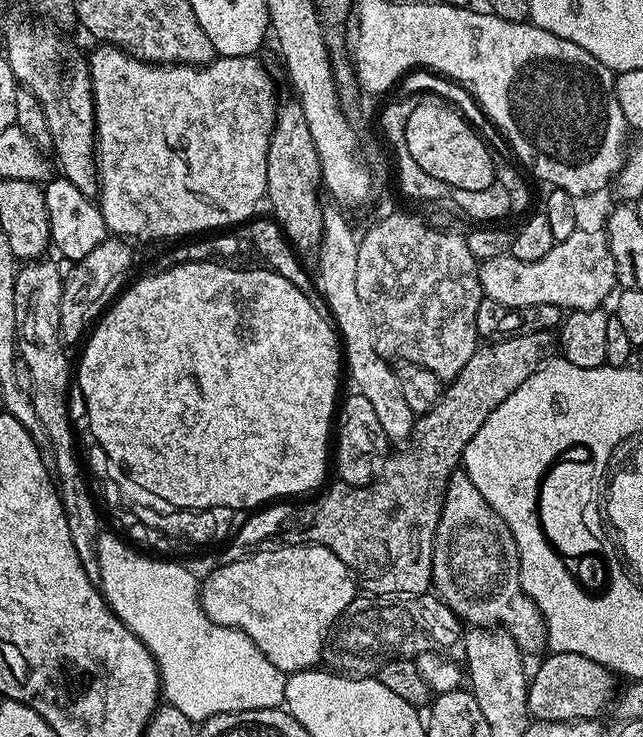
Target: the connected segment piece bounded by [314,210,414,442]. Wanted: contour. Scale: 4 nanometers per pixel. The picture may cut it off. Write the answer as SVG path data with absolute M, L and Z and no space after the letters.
M324 212L324 229L320 239L320 247L315 253L316 272L314 279L317 291L328 303L331 312L331 323L334 325L338 339L342 345L342 360L346 365L346 376L352 379L352 388L362 394L362 398L372 403L372 407L387 434L389 441L407 441L412 435L414 413L402 398L402 390L398 390L398 378L393 365L379 356L375 349L372 335L372 324L368 310L358 298L357 291L357 259L358 236L352 233L348 220L340 212Z

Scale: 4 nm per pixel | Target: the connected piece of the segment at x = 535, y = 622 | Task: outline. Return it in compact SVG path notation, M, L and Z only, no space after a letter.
M453 472L444 489L440 521L432 543L432 588L435 595L465 625L499 625L510 634L521 653L543 653L548 643L544 615L522 590L519 563L504 564L504 540L506 544L504 519L489 506L482 494L478 494L467 472Z

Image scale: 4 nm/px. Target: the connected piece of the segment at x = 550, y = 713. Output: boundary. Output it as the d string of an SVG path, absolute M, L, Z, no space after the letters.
M552 652L545 655L536 673L531 673L528 681L528 714L533 721L553 720L596 720L604 712L604 707L611 705L614 693L617 691L617 677L609 672L606 666L594 662L590 658L582 658L582 654L566 654L565 652Z

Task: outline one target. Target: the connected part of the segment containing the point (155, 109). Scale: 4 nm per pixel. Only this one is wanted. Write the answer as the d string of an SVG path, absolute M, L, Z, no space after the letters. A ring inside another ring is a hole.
M101 43L93 50L90 55L90 73L92 77L92 101L96 107L96 178L98 181L98 203L100 213L104 219L104 225L109 233L117 238L131 238L130 236L180 236L176 238L188 238L193 234L208 234L211 228L220 228L216 230L228 230L233 226L239 226L257 215L256 207L260 200L265 199L268 187L266 186L266 154L269 150L269 138L272 136L273 124L276 121L276 109L278 99L276 100L276 90L274 82L267 70L259 64L256 56L220 56L213 59L211 64L203 66L193 66L191 64L147 64L144 60L139 60L136 56L131 56L129 52L124 52L121 48L115 48L112 44Z

